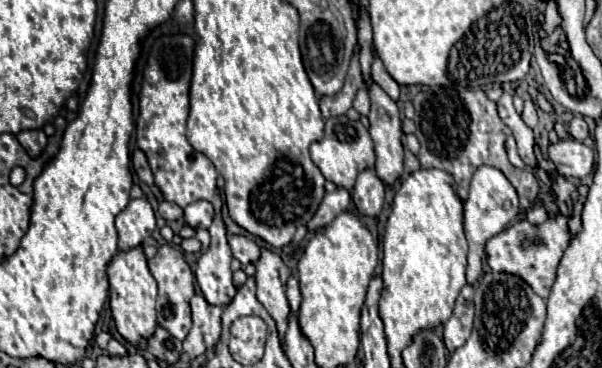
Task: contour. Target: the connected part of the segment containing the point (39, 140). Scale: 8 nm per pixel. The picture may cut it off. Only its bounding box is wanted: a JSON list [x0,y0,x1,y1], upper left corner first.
[16,130,48,158]

